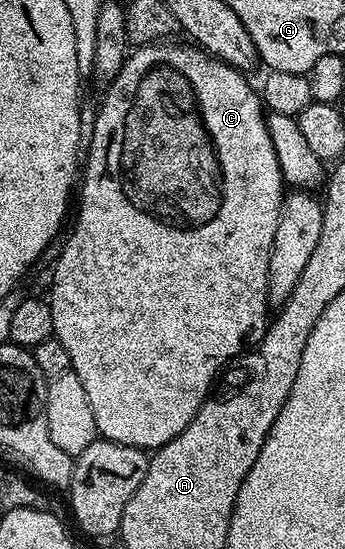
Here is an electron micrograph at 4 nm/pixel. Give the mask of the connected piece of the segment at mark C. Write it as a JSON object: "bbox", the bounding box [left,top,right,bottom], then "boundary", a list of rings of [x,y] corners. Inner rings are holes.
{"bbox":[50,40,286,452],"boundary":[[[165,40],[133,49],[125,58],[124,67],[107,87],[108,95],[96,114],[92,143],[86,146],[88,163],[82,166],[84,187],[80,190],[76,227],[56,258],[50,293],[54,336],[62,348],[66,348],[66,356],[70,356],[71,373],[76,374],[78,380],[82,380],[82,388],[86,388],[86,400],[90,400],[90,412],[94,412],[97,435],[110,442],[137,446],[145,452],[155,452],[177,438],[210,397],[221,371],[249,348],[258,345],[268,331],[268,265],[286,197],[286,183],[270,140],[266,107],[257,87],[255,90],[241,71],[227,66],[195,44],[187,45],[179,46],[176,40]]]}

